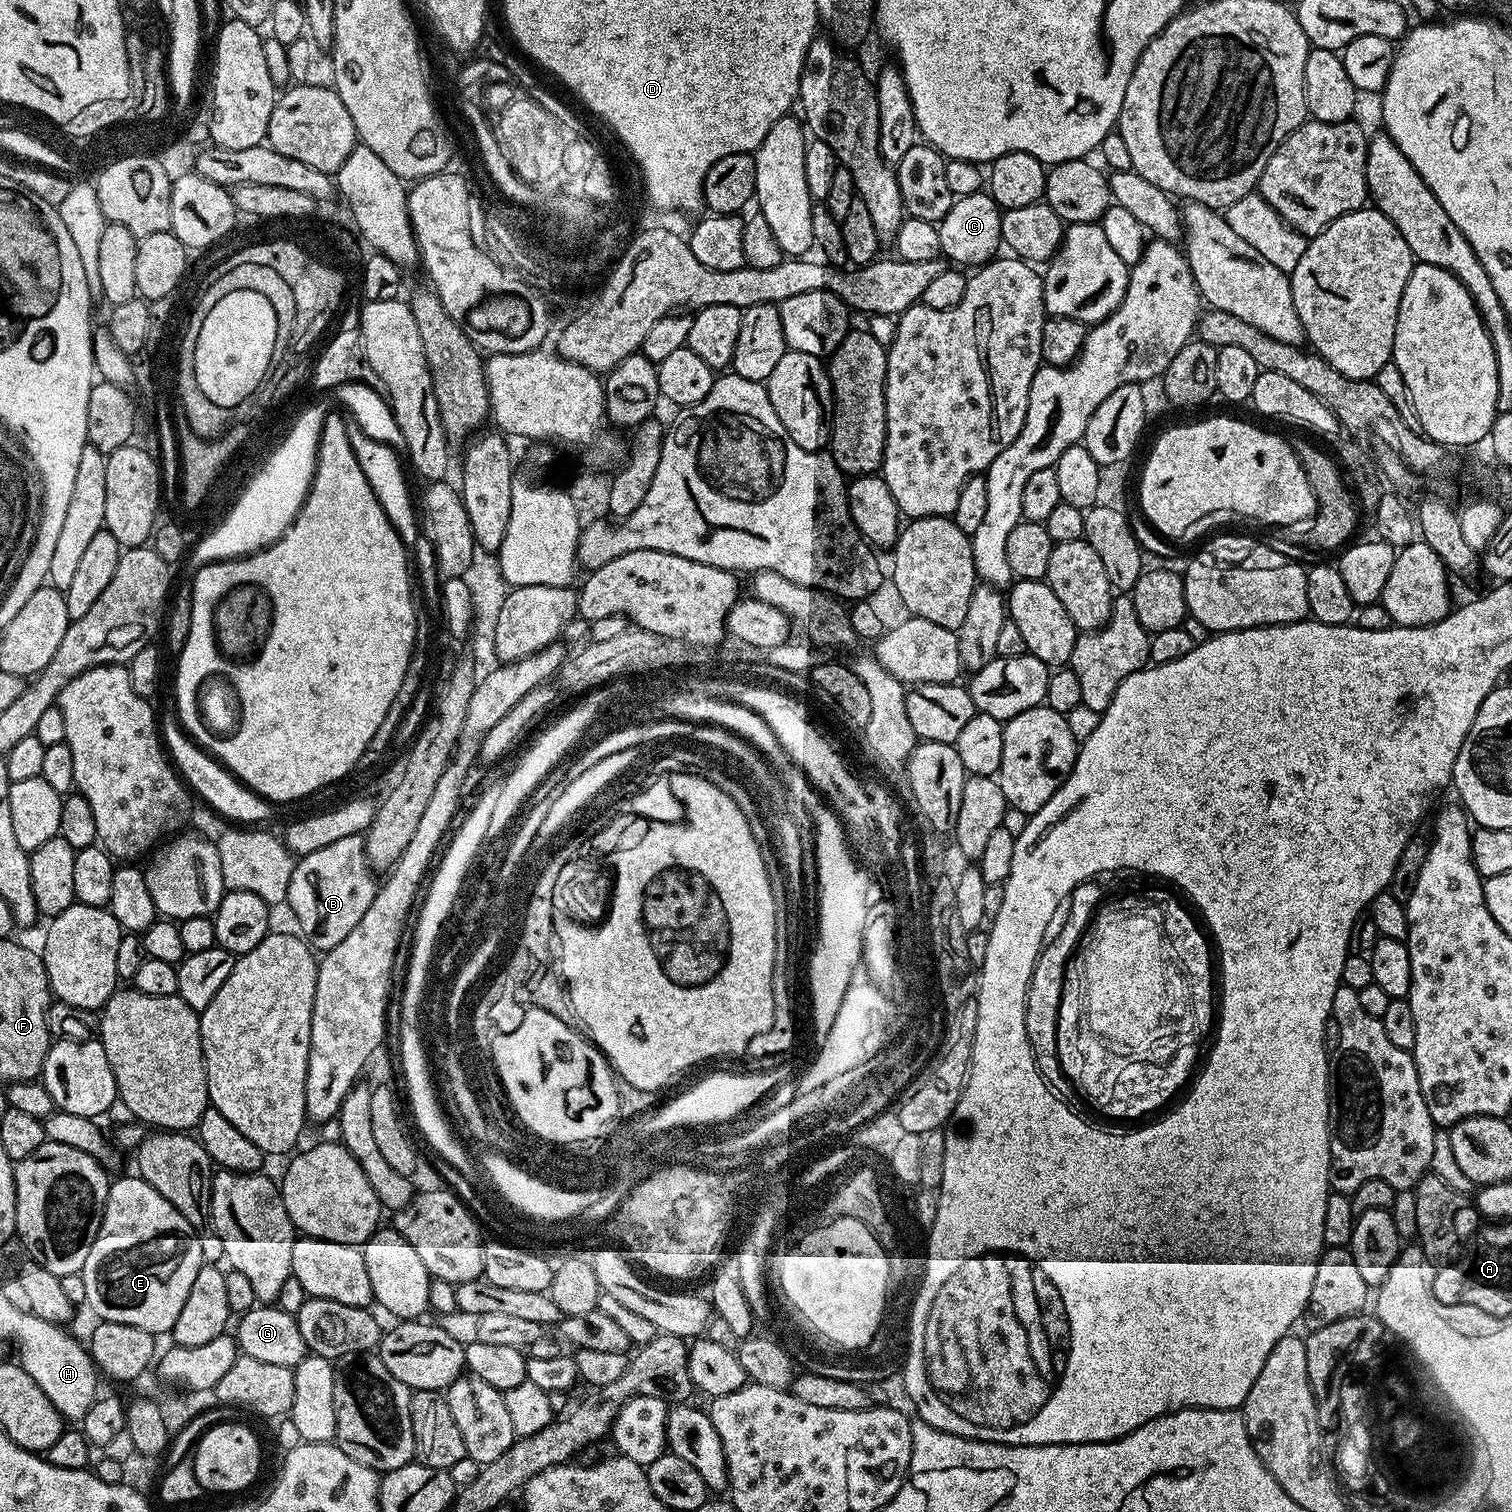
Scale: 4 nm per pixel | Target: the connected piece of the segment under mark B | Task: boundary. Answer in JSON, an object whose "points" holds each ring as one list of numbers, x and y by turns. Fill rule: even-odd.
{"points":[[363,835,338,838,338,842,330,842,330,846,322,846,322,850,314,850,295,861,286,904,292,907,300,923,299,931,317,949,338,946,376,897,378,880,364,858,363,844]]}

